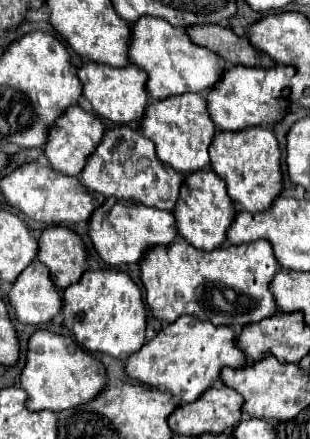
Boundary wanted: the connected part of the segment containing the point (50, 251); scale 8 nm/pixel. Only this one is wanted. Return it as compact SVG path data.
M55 225L41 233L37 245L37 259L49 267L59 291L81 279L81 273L87 269L87 253L79 235L63 225Z

